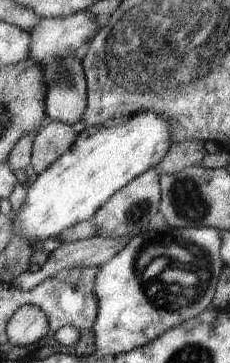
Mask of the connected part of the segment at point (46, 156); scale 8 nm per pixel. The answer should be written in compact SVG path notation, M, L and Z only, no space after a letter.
M51 121L38 130L31 143L31 160L34 174L48 169L66 150L69 150L77 134L70 125Z

